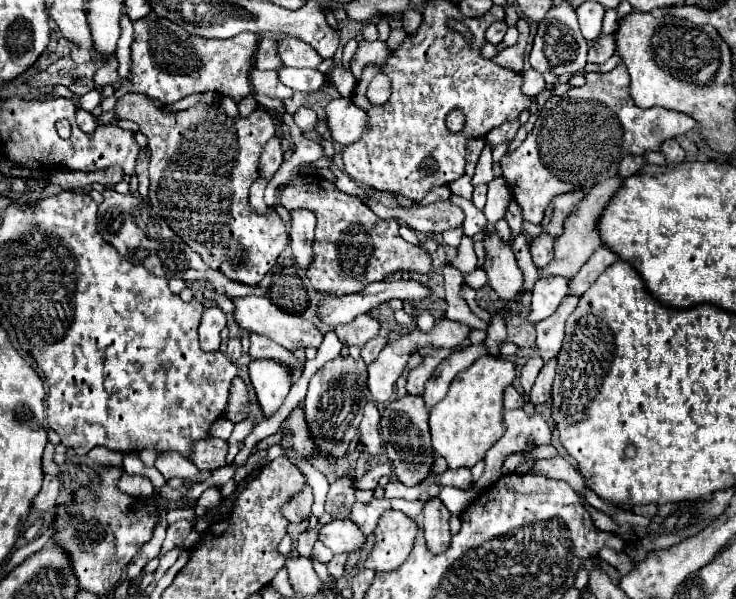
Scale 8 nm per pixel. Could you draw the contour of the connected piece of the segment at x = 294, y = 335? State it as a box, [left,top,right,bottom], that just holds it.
[232,296,324,352]

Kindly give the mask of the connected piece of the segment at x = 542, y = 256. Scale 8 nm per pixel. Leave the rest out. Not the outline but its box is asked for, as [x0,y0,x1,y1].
[530,234,554,268]

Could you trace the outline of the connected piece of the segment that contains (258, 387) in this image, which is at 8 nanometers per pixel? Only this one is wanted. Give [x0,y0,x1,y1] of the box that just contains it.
[248,360,292,416]

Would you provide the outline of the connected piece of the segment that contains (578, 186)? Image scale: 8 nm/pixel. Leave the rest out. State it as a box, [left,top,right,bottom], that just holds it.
[502,64,698,224]

